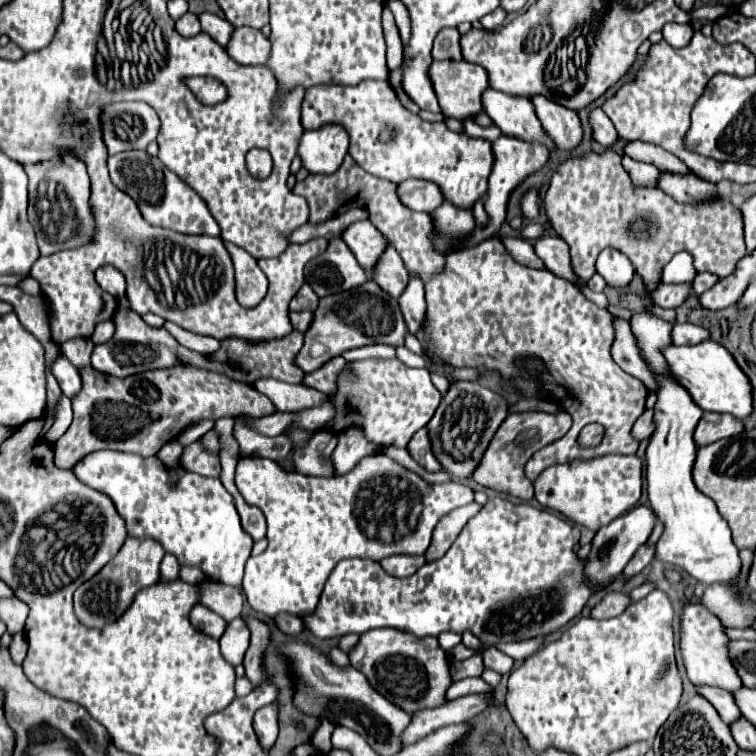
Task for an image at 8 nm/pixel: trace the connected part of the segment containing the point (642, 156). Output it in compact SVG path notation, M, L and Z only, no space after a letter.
M633 140L633 142L625 144L623 152L625 152L625 156L631 156L633 160L653 164L659 170L667 170L667 172L675 172L675 174L689 174L691 172L691 170L687 170L687 166L683 166L683 162L679 162L679 158L675 158L675 154L663 150L657 144Z

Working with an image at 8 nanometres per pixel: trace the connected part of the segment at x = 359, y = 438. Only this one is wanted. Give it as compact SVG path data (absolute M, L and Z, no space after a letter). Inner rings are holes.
M351 426L347 430L339 432L339 444L331 454L331 464L335 468L335 474L347 474L353 470L353 466L363 458L381 452L381 448L373 442L369 442L363 436L363 430L357 426Z

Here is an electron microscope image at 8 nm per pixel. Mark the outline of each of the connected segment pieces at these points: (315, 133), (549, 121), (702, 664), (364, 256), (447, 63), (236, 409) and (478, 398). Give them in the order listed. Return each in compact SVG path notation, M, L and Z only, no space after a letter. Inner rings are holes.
M327 124L319 130L307 130L299 142L299 156L311 174L333 174L349 148L347 132L341 126Z
M541 94L531 96L531 104L535 108L535 114L537 114L543 130L559 148L571 150L581 142L583 130L581 130L581 120L579 120L577 112L563 108L557 102L553 102Z
M687 604L681 612L681 654L683 654L683 664L687 670L687 678L693 684L707 684L707 686L719 686L727 692L739 690L741 682L739 676L735 674L735 668L731 666L731 660L727 658L727 636L723 634L723 624L715 614L711 614L705 606L701 604Z
M369 220L349 224L347 230L343 230L341 238L355 254L357 262L365 268L365 272L371 270L371 266L375 266L375 258L379 258L379 250L383 250L383 246L387 244L383 242L383 234L379 234L379 230L375 230L375 226Z
M433 60L433 64L429 66L429 78L433 84L433 90L437 94L439 106L443 110L445 116L449 118L457 118L457 120L467 120L475 114L479 114L479 110L483 110L481 106L481 94L487 88L487 72L481 66L469 64L465 60Z
M189 364L149 370L127 378L105 376L93 366L77 370L81 374L81 390L71 398L73 422L55 442L55 466L59 468L75 468L75 464L79 464L87 454L105 448L139 456L155 456L165 442L177 438L191 422L203 418L217 420L223 416L263 418L275 412L271 400L259 394L253 386ZM147 424L149 444L143 436L143 428Z
M459 380L451 384L449 392L439 404L439 410L427 424L435 458L453 476L469 478L471 470L475 470L475 466L479 464L479 458L483 456L487 442L491 442L495 428L507 418L507 414L509 414L509 406L499 394L493 394L491 390L475 382Z

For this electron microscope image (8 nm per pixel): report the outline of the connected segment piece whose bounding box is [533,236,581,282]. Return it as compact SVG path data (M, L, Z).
M541 236L539 240L533 242L533 250L539 254L539 258L543 260L543 264L557 276L565 278L565 280L573 280L573 282L581 282L579 278L575 278L575 272L571 272L571 264L569 264L569 250L565 246L563 240L559 240L557 236Z

